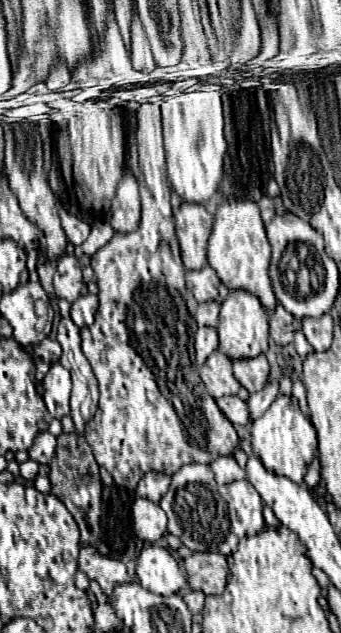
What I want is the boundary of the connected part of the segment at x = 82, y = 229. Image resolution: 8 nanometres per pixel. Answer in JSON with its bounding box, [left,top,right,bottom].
[59,206,91,246]

